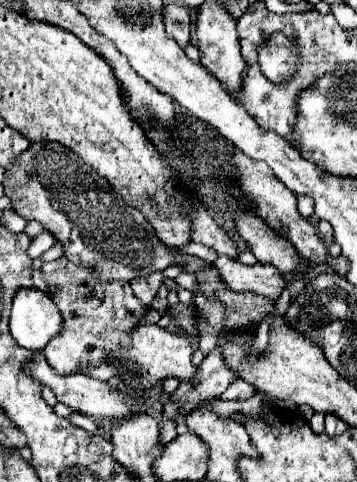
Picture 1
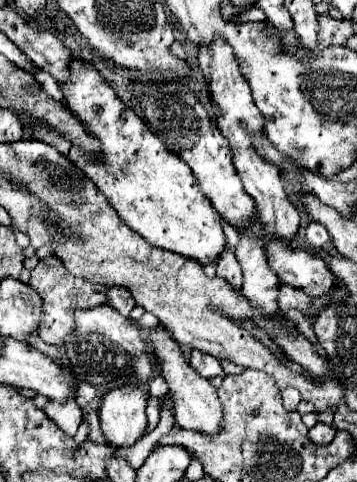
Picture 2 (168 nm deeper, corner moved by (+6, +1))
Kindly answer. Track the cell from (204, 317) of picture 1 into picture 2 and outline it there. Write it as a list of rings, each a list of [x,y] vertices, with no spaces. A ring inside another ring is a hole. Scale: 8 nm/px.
[[[198,349],[192,351],[192,357],[190,357],[190,365],[206,379],[212,379],[216,375],[222,375],[222,365],[218,359],[214,359],[212,355],[208,353],[202,353]]]

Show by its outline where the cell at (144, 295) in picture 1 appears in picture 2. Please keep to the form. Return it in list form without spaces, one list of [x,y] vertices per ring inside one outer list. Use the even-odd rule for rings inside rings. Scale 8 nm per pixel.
[[[114,287],[114,289],[108,291],[108,295],[110,295],[110,299],[112,299],[110,305],[112,305],[116,311],[120,311],[120,315],[130,317],[130,311],[136,307],[136,301],[134,301],[132,293],[130,293],[126,287]]]

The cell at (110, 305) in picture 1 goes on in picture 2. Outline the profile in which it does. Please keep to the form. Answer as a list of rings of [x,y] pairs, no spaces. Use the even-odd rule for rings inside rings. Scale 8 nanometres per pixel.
[[[54,255],[40,259],[40,263],[36,265],[36,269],[30,271],[32,279],[30,279],[30,287],[44,299],[44,327],[40,327],[40,339],[46,345],[54,345],[58,349],[64,349],[66,337],[72,335],[72,331],[76,329],[74,325],[74,311],[76,309],[94,309],[100,305],[108,305],[108,287],[106,285],[96,285],[96,283],[88,283],[86,279],[74,277],[66,271],[66,267],[60,263],[60,259],[56,259]]]

